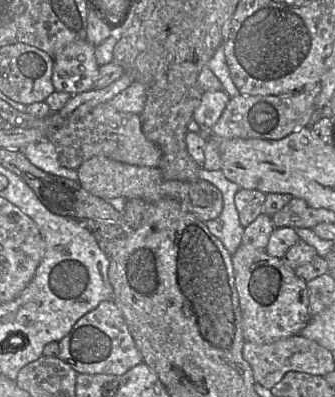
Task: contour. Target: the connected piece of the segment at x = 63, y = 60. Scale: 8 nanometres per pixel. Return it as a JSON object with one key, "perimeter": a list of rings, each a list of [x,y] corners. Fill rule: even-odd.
{"perimeter":[[[87,39],[69,43],[53,59],[52,84],[56,91],[76,95],[93,89],[99,66],[95,46]]]}

